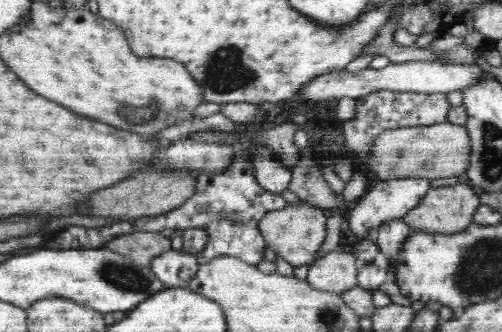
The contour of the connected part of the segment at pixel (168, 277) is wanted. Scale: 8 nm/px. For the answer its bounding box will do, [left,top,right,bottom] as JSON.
[149,249,199,288]

